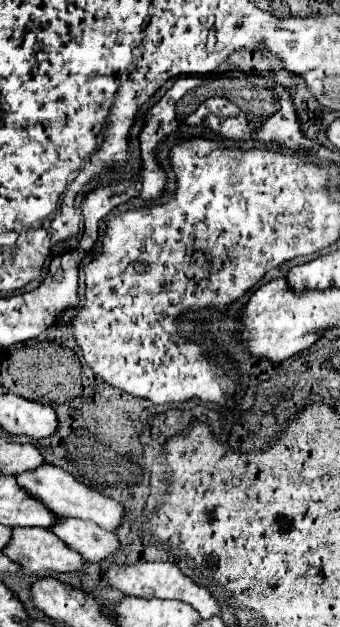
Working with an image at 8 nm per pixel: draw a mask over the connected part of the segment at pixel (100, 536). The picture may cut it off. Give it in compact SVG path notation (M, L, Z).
M60 518L48 530L54 532L60 540L64 540L68 548L76 550L84 560L104 560L118 548L116 534L100 528L94 522L78 518Z

